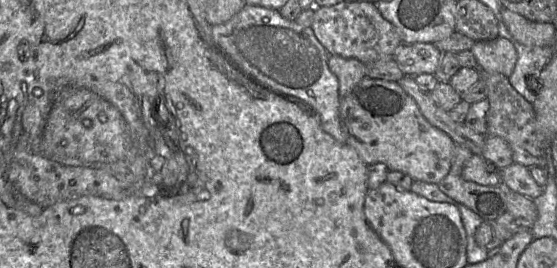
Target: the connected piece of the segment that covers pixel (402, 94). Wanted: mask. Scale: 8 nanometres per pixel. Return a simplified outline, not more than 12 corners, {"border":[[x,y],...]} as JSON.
{"border":[[364,77],[339,116],[367,165],[439,184],[456,143],[398,84]]}

